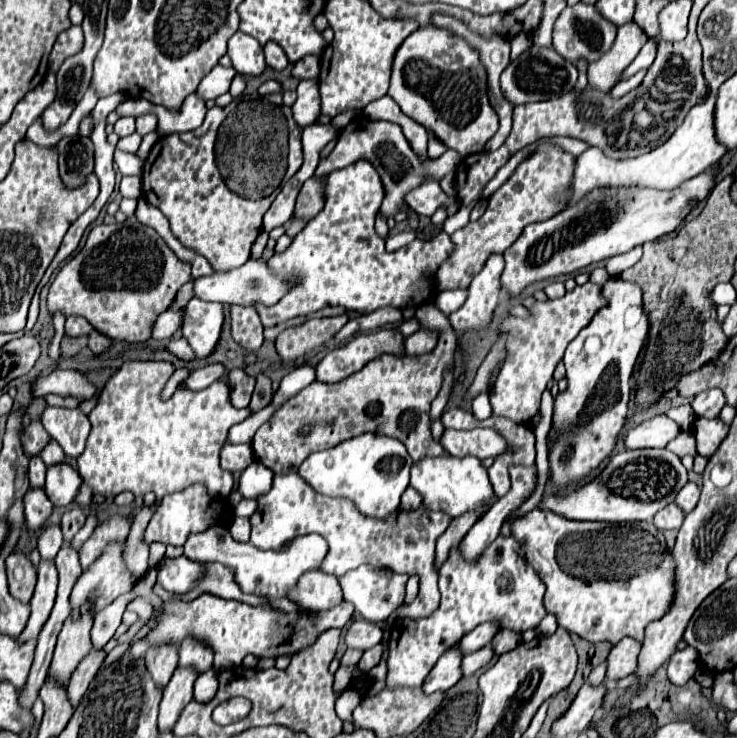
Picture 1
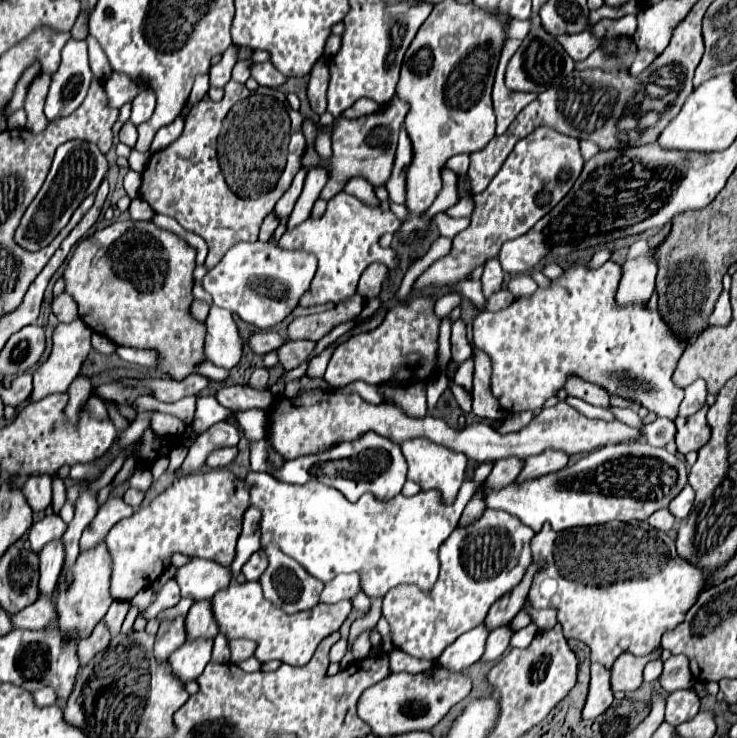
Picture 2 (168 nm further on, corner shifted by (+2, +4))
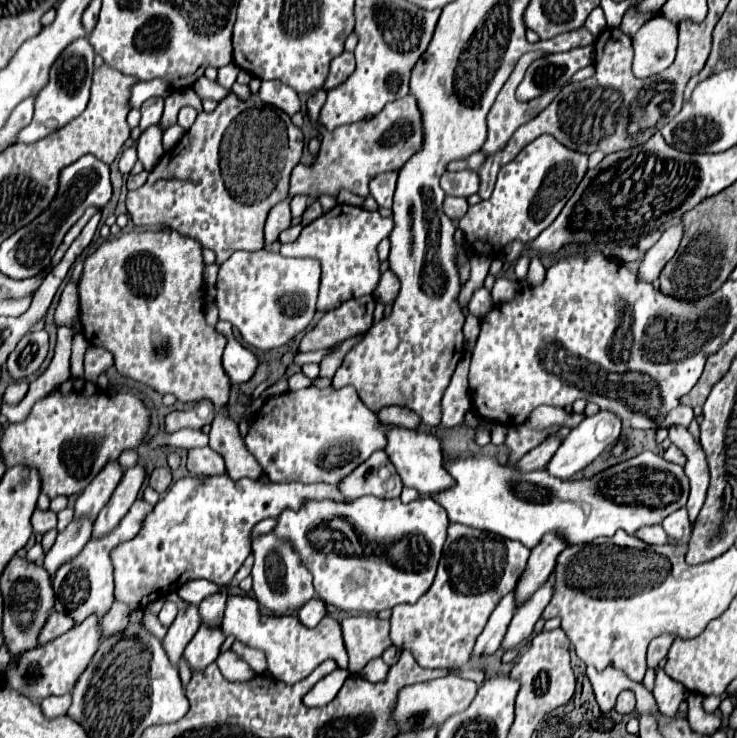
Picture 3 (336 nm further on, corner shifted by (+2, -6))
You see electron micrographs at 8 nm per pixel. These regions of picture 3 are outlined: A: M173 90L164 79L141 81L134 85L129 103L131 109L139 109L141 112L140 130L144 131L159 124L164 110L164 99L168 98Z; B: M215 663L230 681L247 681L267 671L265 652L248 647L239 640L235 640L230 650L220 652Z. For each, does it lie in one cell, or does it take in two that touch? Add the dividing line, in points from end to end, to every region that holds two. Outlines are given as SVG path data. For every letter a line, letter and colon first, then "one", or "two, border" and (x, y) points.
A: two, border (163, 99), (158, 96), (149, 97), (138, 108)
B: two, border (230, 649), (241, 657), (257, 674)

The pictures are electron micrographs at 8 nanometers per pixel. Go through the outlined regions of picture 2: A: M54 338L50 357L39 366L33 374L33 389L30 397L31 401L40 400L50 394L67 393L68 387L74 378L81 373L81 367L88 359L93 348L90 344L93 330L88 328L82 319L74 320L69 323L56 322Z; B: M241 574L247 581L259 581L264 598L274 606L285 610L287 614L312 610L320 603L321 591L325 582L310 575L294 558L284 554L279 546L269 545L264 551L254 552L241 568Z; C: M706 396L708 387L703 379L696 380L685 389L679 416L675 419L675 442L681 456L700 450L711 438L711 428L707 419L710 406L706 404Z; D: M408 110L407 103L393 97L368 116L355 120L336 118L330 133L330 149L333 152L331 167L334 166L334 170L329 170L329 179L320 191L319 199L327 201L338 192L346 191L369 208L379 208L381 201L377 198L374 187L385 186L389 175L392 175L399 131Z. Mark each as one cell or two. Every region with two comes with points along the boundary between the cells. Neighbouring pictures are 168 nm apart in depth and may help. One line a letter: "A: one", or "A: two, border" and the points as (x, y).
A: one
B: two, border (261, 551), (268, 562), (259, 580)
C: two, border (706, 405), (687, 416), (679, 416)
D: two, border (375, 186), (362, 176), (353, 176), (343, 185), (343, 190)

